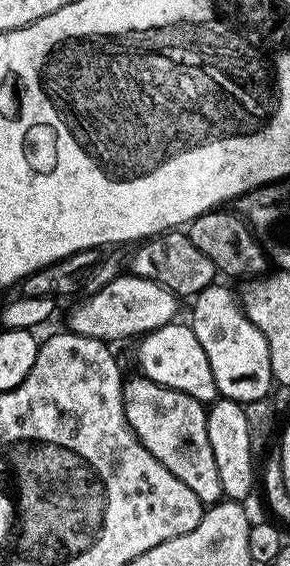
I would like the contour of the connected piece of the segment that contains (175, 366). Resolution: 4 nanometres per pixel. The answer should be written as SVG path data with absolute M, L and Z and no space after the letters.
M173 323L161 329L155 329L153 333L144 334L135 342L136 361L140 364L139 372L146 379L162 387L170 387L199 401L211 403L218 397L214 371L210 371L206 351L202 351L202 343L198 343L198 335L194 335L191 324L180 324Z

